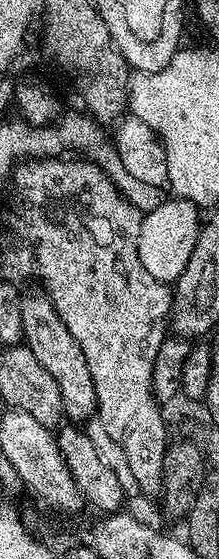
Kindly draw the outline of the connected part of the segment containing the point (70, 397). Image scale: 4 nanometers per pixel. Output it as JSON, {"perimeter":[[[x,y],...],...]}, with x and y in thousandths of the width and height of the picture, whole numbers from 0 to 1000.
{"perimeter":[[[164,522],[146,533],[110,531],[96,544],[96,572],[105,574],[105,612],[169,637],[178,649],[260,680],[260,694],[279,694],[279,723],[292,742],[329,757],[379,758],[438,746],[443,698],[425,694],[425,671],[406,665],[406,649],[388,644],[388,630],[370,630],[370,615],[333,608],[333,594],[279,580],[279,565],[242,551],[242,544],[192,524]]]}

